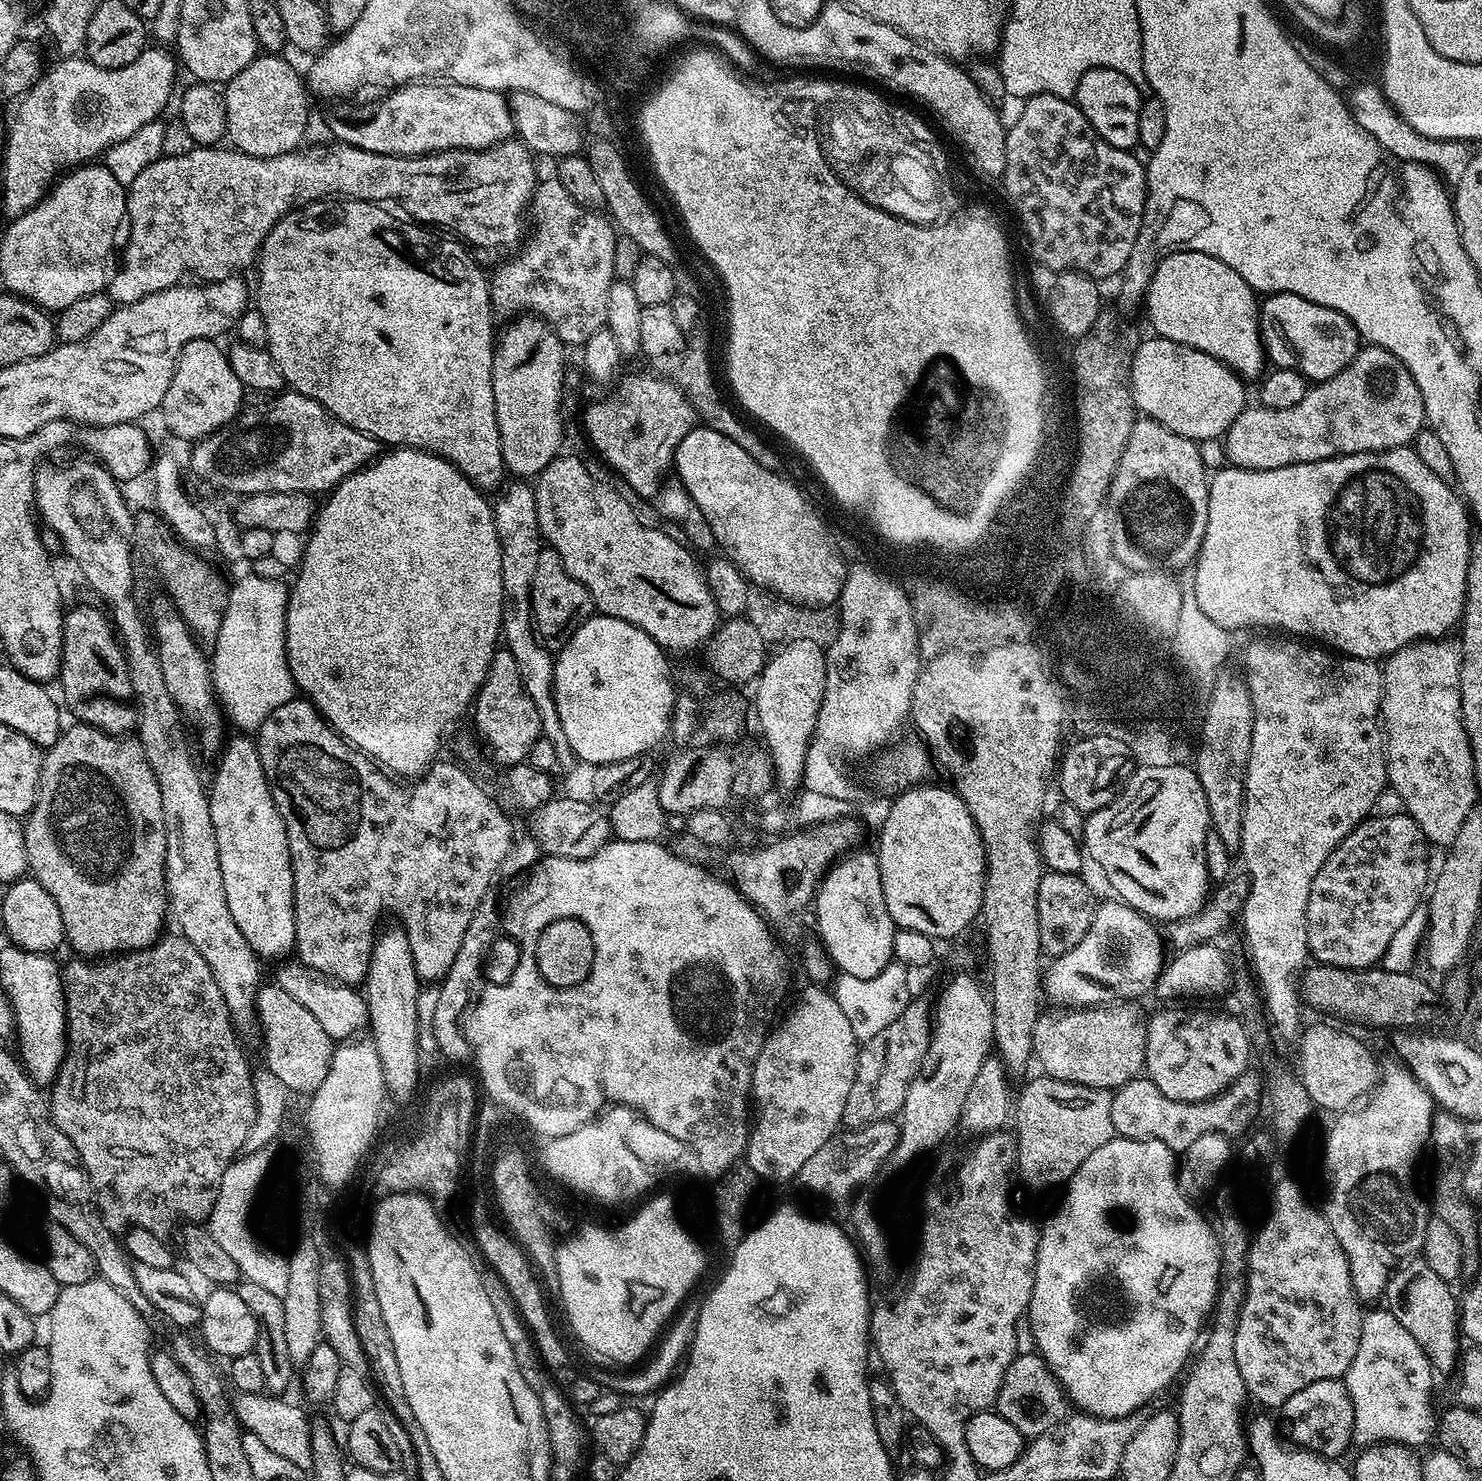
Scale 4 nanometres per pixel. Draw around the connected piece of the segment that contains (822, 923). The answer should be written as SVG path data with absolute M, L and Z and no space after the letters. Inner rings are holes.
M849 851L837 860L824 873L814 893L816 932L828 959L843 975L874 978L874 974L882 974L886 965L893 963L892 951L898 929L890 918L890 910L886 910L875 851L856 851Z

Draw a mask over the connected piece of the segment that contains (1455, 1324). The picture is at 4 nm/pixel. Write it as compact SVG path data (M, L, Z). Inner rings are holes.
M1412 1258L1401 1263L1388 1277L1383 1299L1398 1323L1425 1351L1426 1358L1437 1373L1448 1372L1457 1367L1462 1356L1462 1333L1458 1319L1458 1296L1452 1293L1453 1285L1438 1278L1423 1258Z

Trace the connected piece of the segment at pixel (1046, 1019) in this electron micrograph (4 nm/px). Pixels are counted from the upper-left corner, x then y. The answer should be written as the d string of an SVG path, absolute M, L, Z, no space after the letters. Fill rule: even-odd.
M1117 1000L1095 1008L1041 1011L1034 1022L1032 1055L1056 1080L1115 1090L1144 1072L1148 1016L1136 1000Z

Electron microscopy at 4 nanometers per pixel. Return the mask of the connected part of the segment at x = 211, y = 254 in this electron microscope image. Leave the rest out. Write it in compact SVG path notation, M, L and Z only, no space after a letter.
M516 138L489 148L451 148L448 152L429 152L427 156L374 154L343 142L332 142L329 148L302 151L268 159L248 156L231 146L197 146L190 150L190 154L163 155L146 166L146 170L142 170L142 174L138 174L138 178L126 188L128 245L124 248L120 269L111 273L106 284L113 305L138 302L138 298L173 288L185 278L211 282L235 276L241 271L239 268L257 259L268 231L286 213L329 198L397 204L405 217L459 238L485 265L492 266L505 259L521 243L524 220L526 224L526 213L538 183L533 153Z

